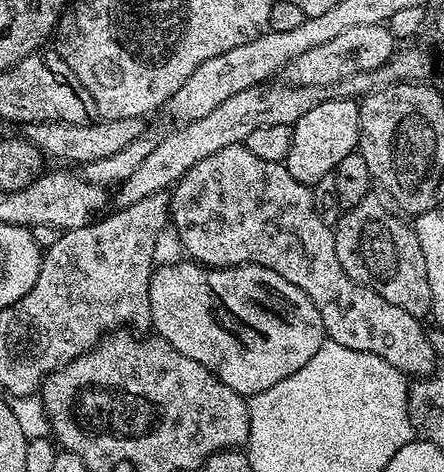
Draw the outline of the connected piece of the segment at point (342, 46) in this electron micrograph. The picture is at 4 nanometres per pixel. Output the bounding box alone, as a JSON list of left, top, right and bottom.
[294,23,397,87]

